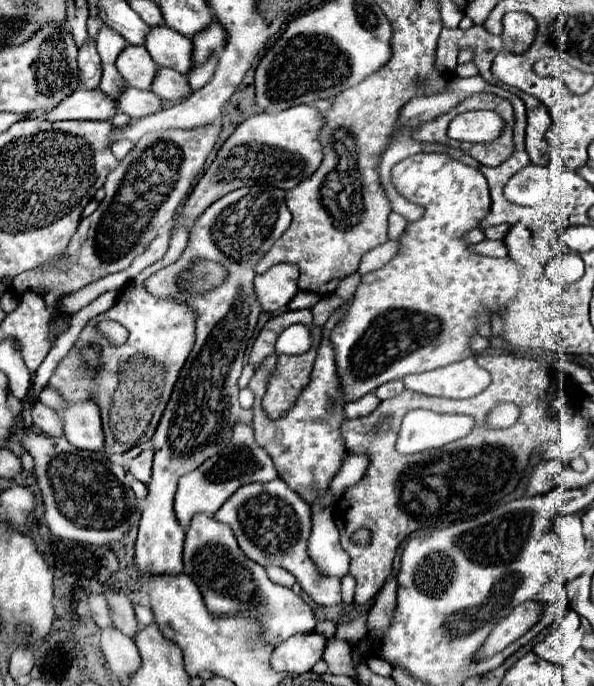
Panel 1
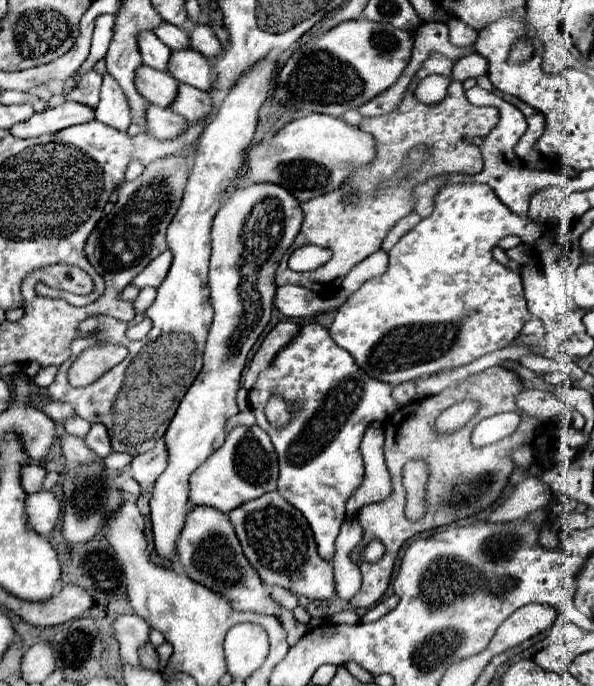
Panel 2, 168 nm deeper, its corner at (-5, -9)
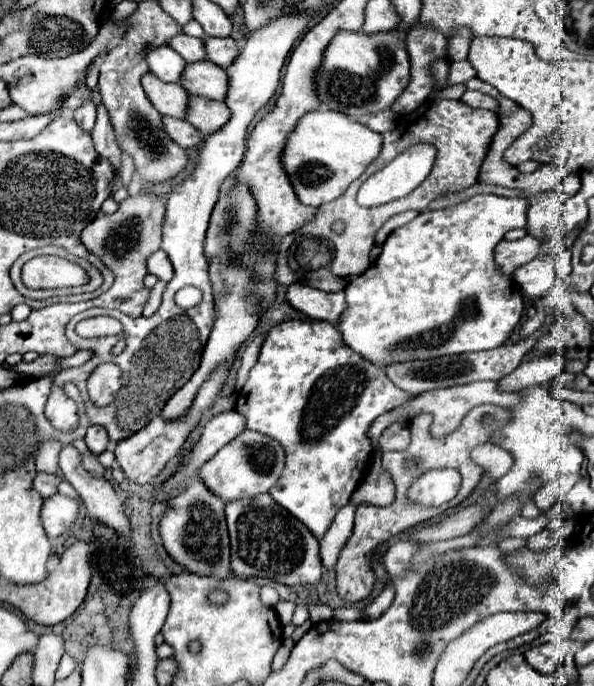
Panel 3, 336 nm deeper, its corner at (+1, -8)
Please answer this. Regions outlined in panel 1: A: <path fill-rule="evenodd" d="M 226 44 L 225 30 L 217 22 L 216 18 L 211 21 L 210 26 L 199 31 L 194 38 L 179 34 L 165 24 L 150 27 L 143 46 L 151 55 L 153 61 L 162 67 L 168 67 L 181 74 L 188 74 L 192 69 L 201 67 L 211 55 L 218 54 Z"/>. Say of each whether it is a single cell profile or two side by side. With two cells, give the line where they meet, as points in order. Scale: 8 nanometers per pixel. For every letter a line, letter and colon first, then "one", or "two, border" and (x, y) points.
A: two, border (192, 38), (192, 51), (190, 55), (192, 68)

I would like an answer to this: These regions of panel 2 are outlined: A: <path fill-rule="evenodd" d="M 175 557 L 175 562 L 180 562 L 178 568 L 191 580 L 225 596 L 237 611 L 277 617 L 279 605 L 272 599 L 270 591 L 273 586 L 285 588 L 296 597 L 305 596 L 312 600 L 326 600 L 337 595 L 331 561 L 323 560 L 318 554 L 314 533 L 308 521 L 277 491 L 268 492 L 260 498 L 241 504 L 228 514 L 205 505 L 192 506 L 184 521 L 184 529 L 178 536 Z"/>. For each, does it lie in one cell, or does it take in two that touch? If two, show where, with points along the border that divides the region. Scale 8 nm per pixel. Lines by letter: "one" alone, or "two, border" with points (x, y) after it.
A: two, border (228, 514), (227, 516), (242, 548), (244, 557), (259, 575), (259, 578), (269, 588)

